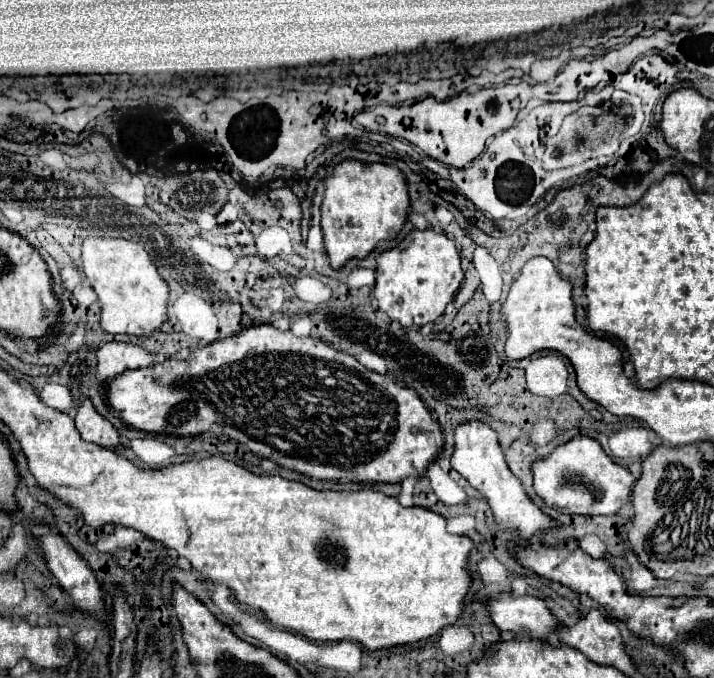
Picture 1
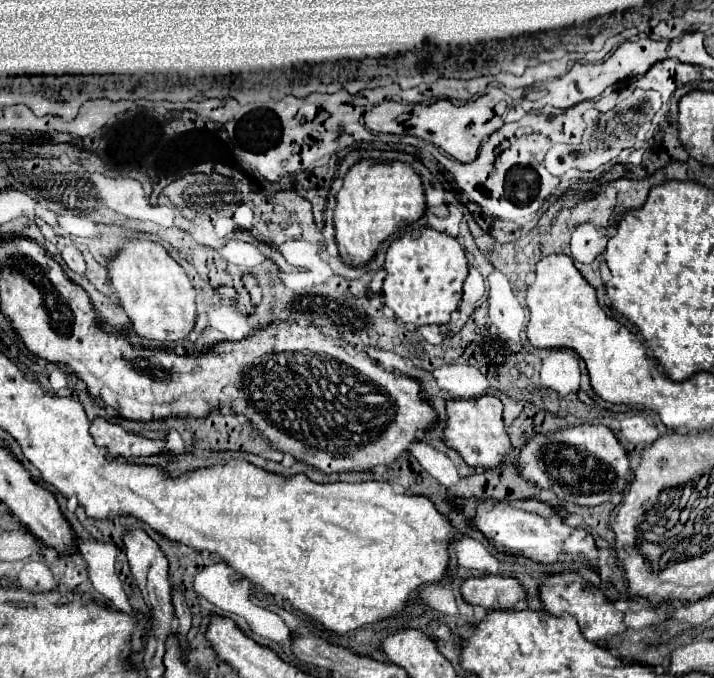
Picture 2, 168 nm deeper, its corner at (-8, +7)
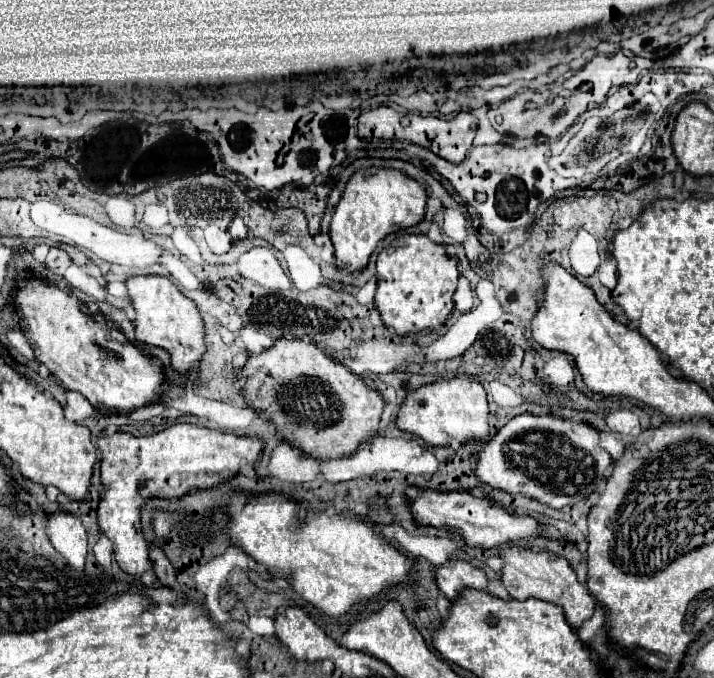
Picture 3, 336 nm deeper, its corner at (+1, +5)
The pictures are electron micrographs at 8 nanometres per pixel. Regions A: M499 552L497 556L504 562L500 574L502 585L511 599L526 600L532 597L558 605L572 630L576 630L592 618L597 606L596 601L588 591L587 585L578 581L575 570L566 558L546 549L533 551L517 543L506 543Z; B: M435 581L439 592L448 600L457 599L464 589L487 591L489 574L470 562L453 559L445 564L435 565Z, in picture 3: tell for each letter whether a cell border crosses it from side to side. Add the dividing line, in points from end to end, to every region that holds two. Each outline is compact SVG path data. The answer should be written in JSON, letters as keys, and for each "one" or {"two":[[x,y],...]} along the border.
{"A":"one","B":"one"}

